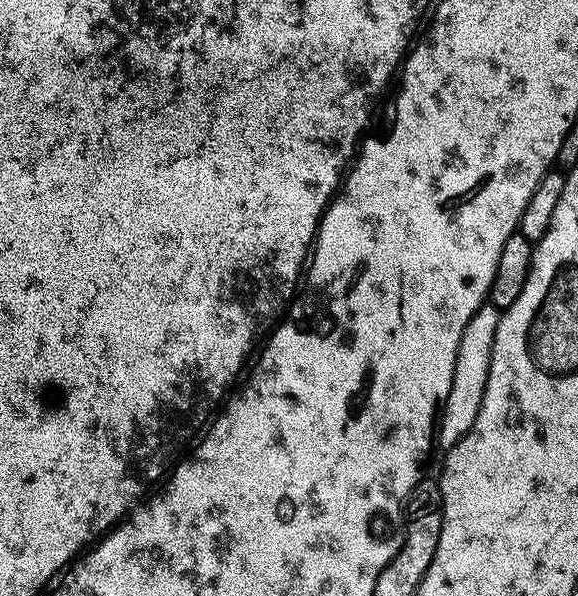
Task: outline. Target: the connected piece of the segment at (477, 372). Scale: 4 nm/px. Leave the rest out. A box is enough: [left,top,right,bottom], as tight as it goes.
[436,304,500,451]

